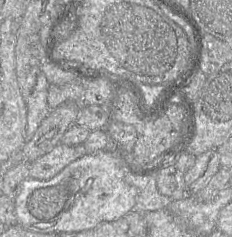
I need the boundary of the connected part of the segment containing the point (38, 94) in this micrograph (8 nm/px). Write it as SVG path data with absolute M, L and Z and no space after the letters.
M41 71L37 77L35 86L26 99L27 105L27 125L25 138L29 141L34 136L42 120L49 114L50 108L47 103L48 81Z

